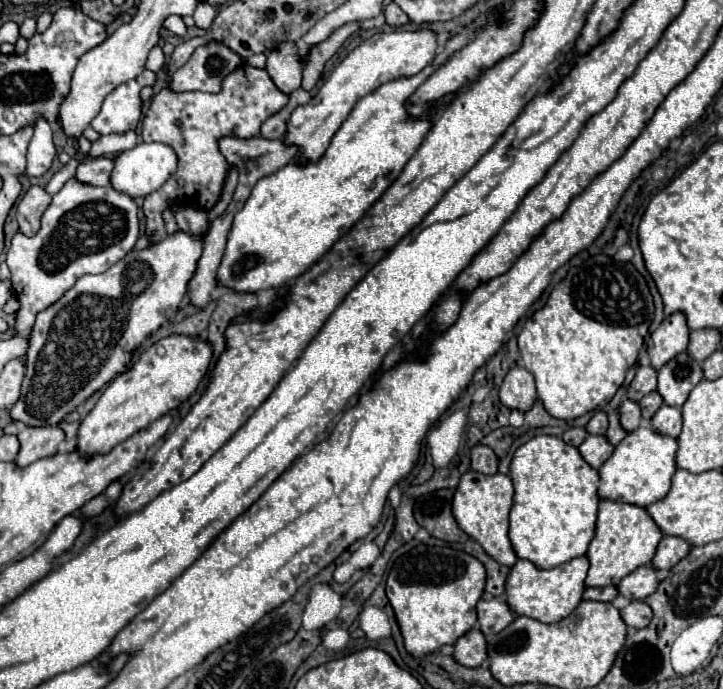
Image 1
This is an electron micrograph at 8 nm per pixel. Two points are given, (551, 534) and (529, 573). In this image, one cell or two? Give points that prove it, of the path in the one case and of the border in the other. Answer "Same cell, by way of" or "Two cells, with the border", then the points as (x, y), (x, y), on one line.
Two cells, with the border (519, 559), (530, 560), (538, 568), (550, 569), (560, 566), (560, 564), (565, 564), (574, 558), (586, 555)

